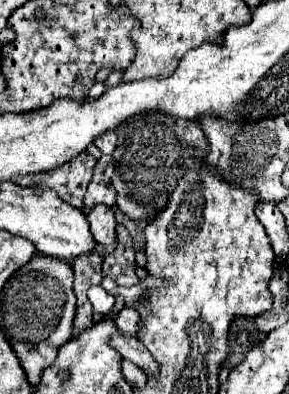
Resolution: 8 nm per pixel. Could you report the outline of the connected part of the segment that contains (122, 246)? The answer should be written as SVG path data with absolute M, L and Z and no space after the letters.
M123 224L117 226L117 246L103 260L103 274L115 280L119 286L133 286L139 282L135 276L135 250L131 244L131 234Z

